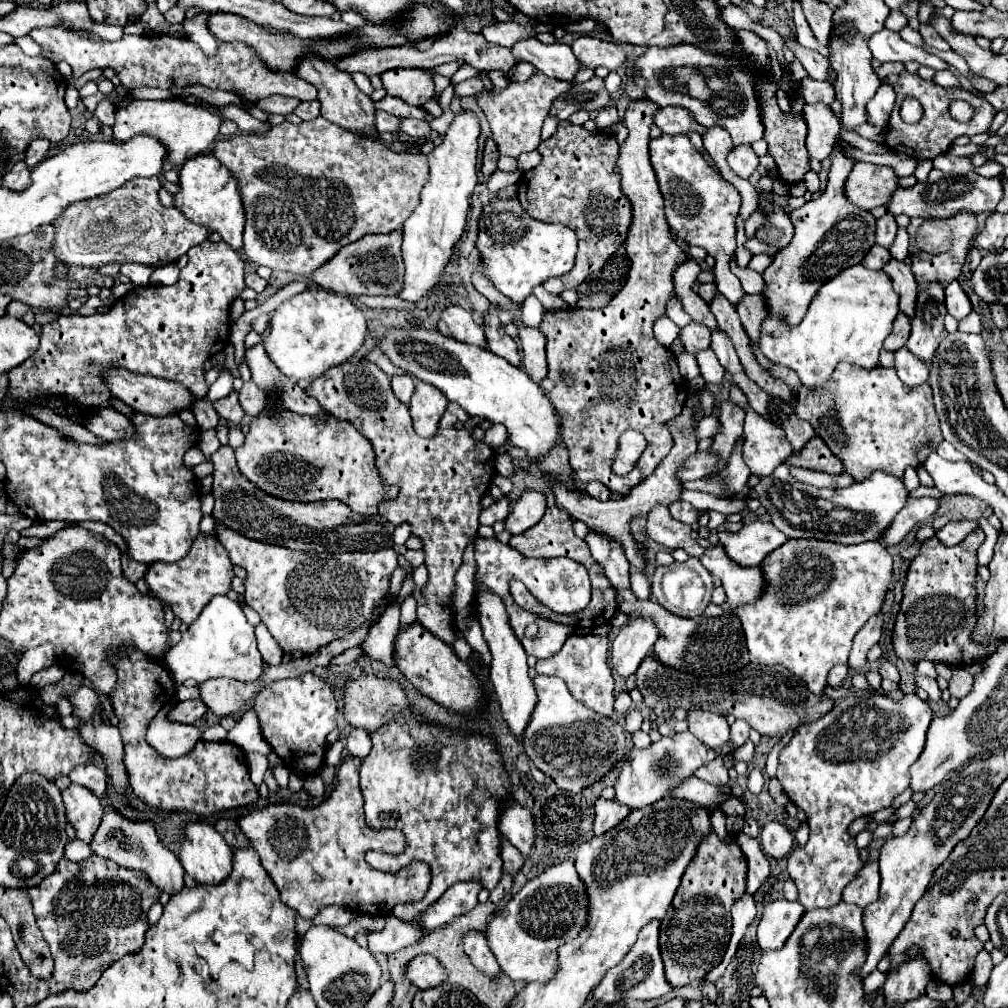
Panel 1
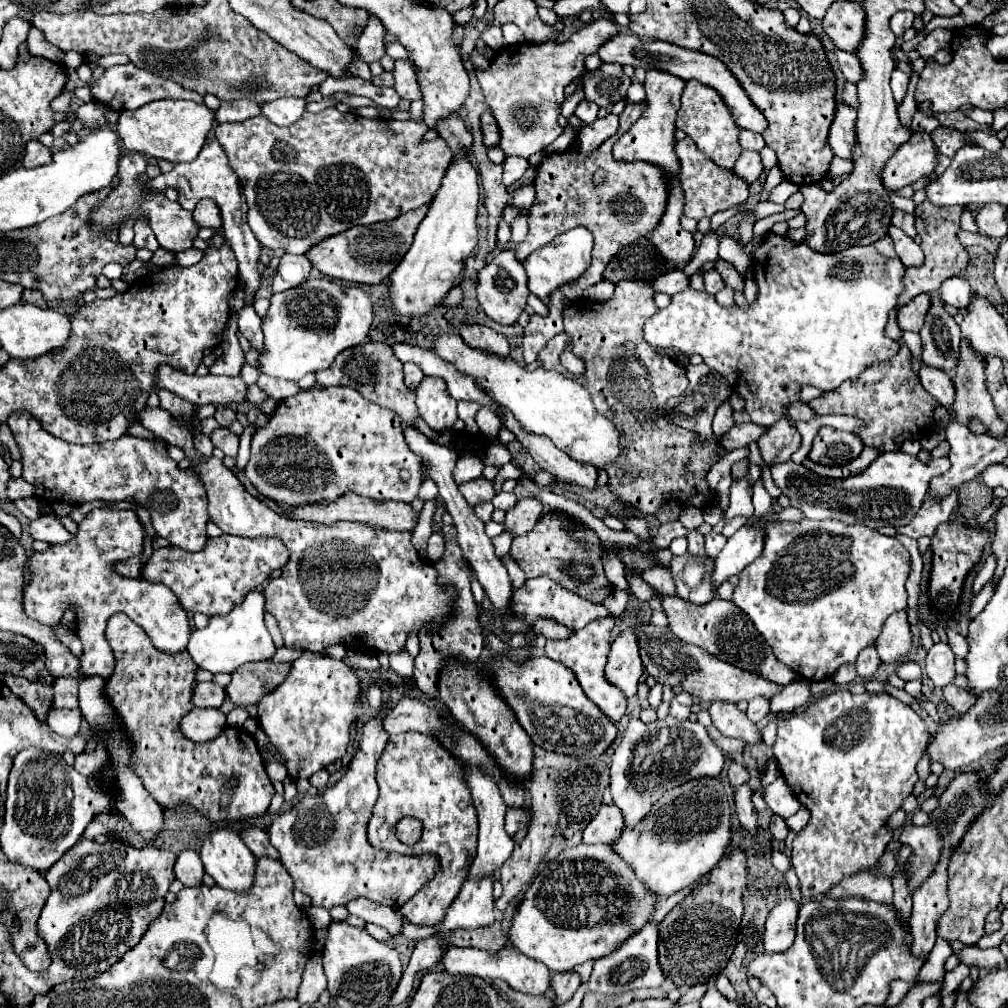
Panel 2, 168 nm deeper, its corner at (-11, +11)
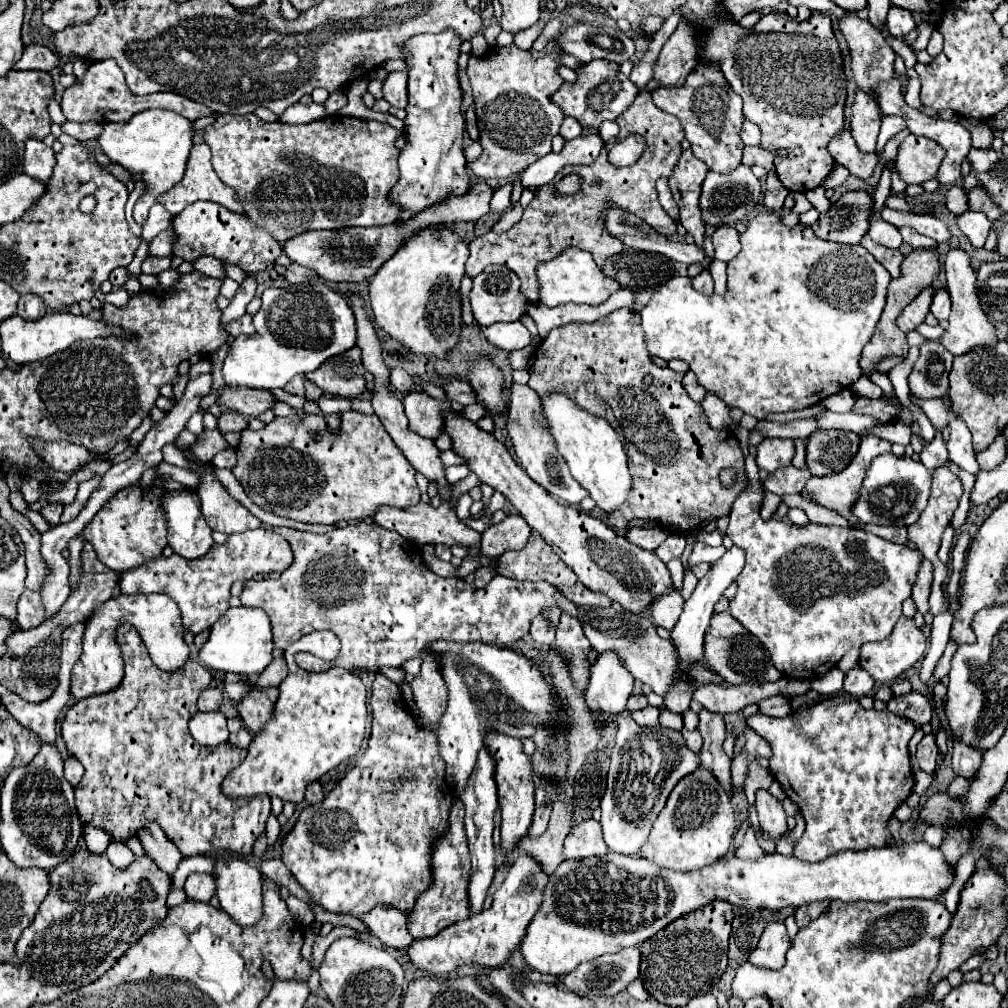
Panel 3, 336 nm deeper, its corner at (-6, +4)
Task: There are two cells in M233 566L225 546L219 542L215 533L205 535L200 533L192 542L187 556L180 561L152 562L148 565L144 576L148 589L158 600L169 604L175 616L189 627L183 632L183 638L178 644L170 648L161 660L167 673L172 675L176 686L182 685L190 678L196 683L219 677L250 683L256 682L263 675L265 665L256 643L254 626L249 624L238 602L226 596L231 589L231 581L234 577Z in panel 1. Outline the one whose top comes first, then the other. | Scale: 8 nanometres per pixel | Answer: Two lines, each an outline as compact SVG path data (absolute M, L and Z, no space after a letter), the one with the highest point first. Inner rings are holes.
M200 533L192 542L185 558L173 563L152 562L148 565L144 581L154 597L169 604L177 618L186 625L191 625L211 597L227 595L230 591L234 577L233 566L225 546L219 542L215 533Z
M226 595L211 597L197 619L183 632L183 638L161 660L176 686L190 678L196 683L219 677L243 683L256 682L261 678L265 667L263 657L258 650L254 626L245 616L237 601Z

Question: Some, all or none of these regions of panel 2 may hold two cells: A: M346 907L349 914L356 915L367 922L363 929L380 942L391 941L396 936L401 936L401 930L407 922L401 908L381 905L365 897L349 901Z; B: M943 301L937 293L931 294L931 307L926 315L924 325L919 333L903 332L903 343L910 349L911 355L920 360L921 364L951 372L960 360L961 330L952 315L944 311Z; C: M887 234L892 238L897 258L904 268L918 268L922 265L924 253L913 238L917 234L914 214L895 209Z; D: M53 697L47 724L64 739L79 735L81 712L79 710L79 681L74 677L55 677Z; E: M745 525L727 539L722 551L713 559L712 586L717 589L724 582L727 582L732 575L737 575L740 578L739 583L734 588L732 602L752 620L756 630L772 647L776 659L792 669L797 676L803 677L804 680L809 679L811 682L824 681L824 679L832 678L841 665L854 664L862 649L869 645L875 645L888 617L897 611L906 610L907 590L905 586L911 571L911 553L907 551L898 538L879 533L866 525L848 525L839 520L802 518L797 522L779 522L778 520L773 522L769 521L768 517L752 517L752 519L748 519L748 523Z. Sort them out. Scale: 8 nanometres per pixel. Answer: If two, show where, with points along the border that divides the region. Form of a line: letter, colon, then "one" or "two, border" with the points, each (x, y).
A: two, border (367, 922), (383, 927), (392, 938)
B: two, border (919, 333), (921, 340), (920, 360)
C: two, border (891, 225), (894, 224), (912, 237)
D: two, border (51, 708), (65, 708), (78, 708)
E: two, border (746, 526), (758, 528), (763, 533), (763, 546), (755, 559), (738, 575)

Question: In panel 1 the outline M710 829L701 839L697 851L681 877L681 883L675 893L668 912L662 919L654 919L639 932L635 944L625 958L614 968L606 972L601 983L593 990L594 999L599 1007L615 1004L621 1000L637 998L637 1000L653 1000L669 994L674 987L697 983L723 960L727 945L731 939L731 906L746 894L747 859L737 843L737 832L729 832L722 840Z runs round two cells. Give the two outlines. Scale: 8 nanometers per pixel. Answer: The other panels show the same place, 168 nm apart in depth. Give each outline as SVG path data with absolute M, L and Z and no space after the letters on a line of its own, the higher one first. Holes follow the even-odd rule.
M710 829L681 877L671 906L661 919L660 948L665 977L673 987L697 983L723 960L731 939L731 906L746 894L747 859L737 843L737 832L722 840Z
M654 919L639 932L635 944L629 950L625 958L614 968L606 972L601 983L593 990L594 999L599 1007L615 1004L621 1000L637 998L637 1000L653 1000L669 994L673 985L665 977L665 965L663 963L660 948L661 919Z

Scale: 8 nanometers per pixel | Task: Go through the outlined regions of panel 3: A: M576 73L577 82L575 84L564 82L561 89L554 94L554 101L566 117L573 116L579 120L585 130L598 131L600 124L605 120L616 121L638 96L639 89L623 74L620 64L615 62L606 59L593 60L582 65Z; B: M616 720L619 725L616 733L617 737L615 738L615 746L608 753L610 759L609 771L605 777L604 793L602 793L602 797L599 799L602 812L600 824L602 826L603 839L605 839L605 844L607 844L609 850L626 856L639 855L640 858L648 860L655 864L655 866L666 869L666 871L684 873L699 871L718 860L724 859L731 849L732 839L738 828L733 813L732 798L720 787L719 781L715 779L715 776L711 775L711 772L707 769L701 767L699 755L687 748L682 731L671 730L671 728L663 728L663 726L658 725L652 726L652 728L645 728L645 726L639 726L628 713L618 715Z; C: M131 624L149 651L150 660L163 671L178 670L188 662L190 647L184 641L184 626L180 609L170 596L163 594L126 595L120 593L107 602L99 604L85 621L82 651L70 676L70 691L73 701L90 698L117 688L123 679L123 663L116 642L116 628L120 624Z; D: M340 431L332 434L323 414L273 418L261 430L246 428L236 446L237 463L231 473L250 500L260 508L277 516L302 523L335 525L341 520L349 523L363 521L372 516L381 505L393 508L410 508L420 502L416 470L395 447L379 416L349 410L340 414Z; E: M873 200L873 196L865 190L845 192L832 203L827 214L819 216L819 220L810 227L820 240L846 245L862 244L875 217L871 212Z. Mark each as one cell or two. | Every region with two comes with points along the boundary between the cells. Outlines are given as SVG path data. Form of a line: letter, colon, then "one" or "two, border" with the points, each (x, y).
A: one
B: two, border (700, 765), (695, 771), (685, 775), (670, 791), (653, 820), (638, 854)
C: one
D: one
E: one

